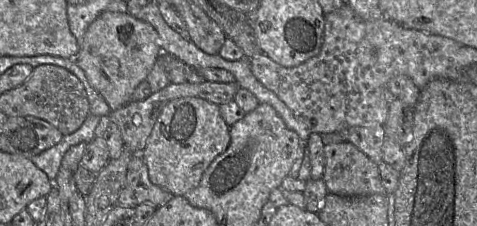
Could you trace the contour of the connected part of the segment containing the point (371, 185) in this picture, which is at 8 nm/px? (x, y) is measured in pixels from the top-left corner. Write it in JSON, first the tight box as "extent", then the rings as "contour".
{"extent":[323,140,387,197],"contour":[[[348,140],[325,146],[323,180],[329,193],[344,197],[387,194],[378,165]]]}

